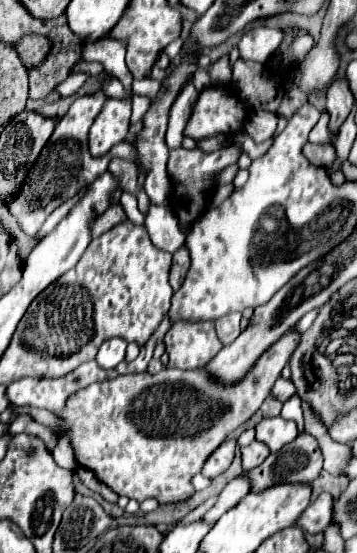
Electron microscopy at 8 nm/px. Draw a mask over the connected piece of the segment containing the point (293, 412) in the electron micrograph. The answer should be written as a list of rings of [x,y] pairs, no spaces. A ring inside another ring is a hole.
[[[292,397],[290,401],[286,401],[284,409],[282,409],[282,417],[284,419],[294,419],[296,425],[298,425],[298,431],[300,433],[304,431],[304,419],[302,419],[302,409],[300,409],[300,399]]]

